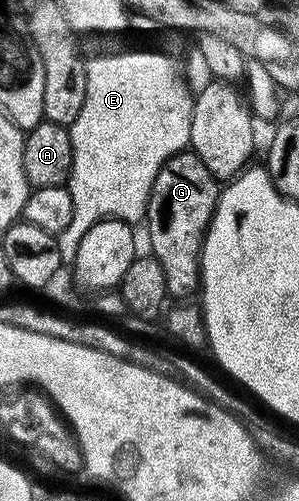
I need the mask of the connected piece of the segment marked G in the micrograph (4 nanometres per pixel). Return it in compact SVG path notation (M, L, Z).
M191 151L173 155L156 175L147 201L144 227L150 230L149 254L164 269L166 294L175 300L189 300L190 294L199 290L202 242L214 220L219 190L219 180L212 177Z

